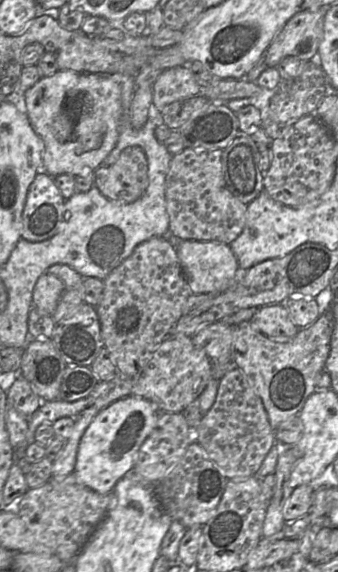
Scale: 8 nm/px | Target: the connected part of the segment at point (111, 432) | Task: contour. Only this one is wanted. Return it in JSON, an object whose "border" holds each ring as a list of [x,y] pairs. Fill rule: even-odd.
{"border":[[[133,395],[102,409],[80,440],[74,469],[77,479],[99,494],[111,492],[116,483],[133,469],[139,448],[154,429],[159,414],[157,405]]]}

